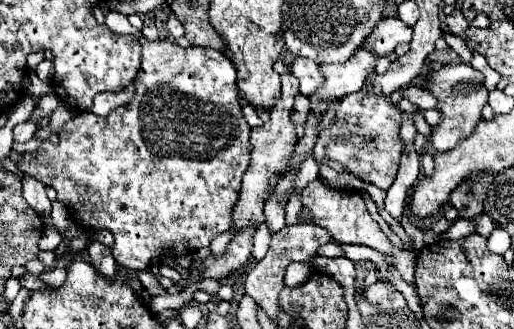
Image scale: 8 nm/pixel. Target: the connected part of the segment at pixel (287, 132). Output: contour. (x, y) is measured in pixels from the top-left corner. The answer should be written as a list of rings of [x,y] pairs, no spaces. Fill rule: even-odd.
[[[281,59],[275,63],[275,71],[281,75],[283,91],[281,91],[281,97],[279,97],[277,105],[271,107],[271,111],[269,111],[271,121],[263,123],[261,127],[251,129],[251,147],[253,147],[251,163],[249,163],[247,173],[243,175],[239,201],[233,207],[233,229],[231,229],[233,235],[241,233],[247,227],[257,227],[257,225],[265,223],[263,207],[265,207],[265,201],[271,195],[271,183],[269,181],[281,177],[287,171],[287,163],[293,159],[293,147],[297,143],[297,137],[295,137],[295,125],[289,119],[289,113],[293,109],[293,97],[299,93],[299,83],[295,81],[289,67]]]

